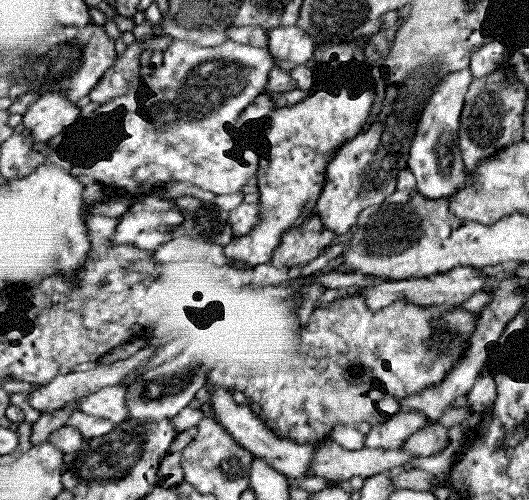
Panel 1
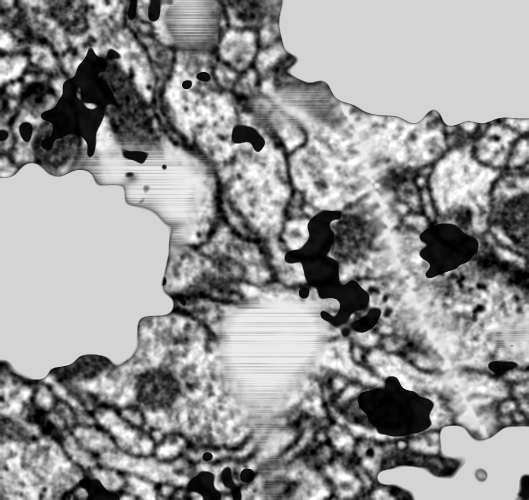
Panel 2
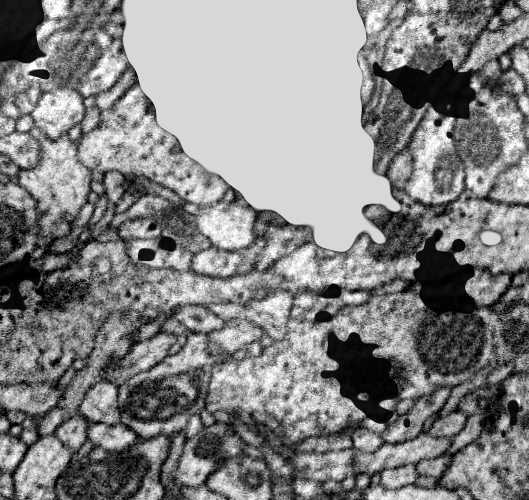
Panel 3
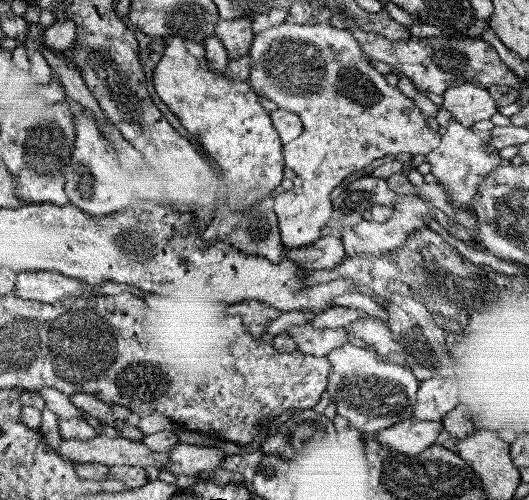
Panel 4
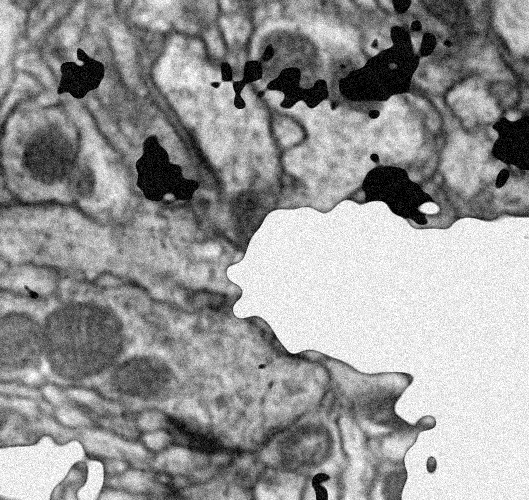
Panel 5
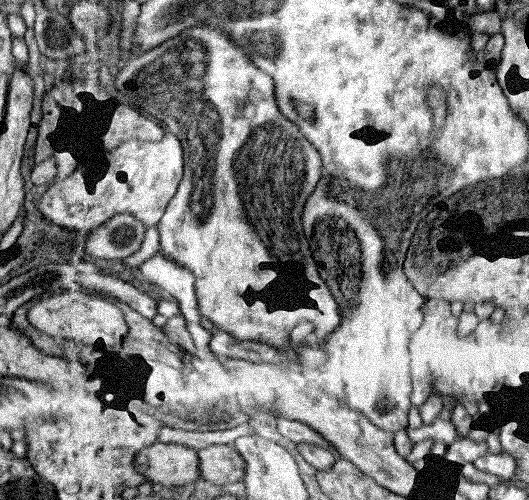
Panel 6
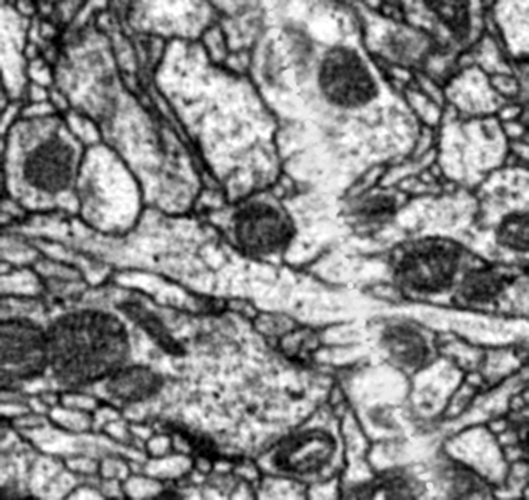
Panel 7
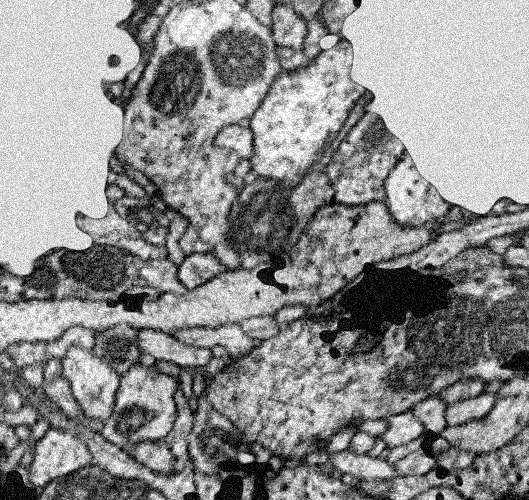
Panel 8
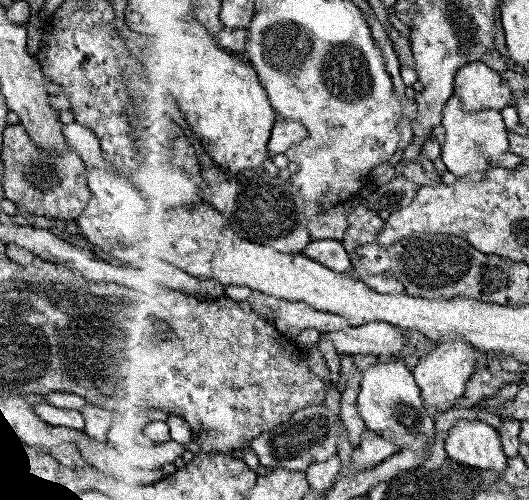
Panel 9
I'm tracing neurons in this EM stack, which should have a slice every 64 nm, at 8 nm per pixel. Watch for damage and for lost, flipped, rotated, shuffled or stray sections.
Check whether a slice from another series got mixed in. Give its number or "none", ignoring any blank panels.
6

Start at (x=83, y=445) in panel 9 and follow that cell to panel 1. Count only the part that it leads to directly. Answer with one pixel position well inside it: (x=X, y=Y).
(x=375, y=489)

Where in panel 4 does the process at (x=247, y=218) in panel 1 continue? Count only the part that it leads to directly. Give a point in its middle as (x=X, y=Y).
(x=353, y=120)

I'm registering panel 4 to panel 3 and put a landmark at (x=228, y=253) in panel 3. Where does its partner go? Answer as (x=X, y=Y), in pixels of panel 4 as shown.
(x=303, y=244)

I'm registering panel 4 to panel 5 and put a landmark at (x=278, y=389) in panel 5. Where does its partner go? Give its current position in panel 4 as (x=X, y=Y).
(x=277, y=385)

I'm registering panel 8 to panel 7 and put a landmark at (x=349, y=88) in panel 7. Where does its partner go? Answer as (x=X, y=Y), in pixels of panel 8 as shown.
(x=170, y=95)

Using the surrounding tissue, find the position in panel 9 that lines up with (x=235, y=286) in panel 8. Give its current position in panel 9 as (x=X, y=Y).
(x=293, y=267)

